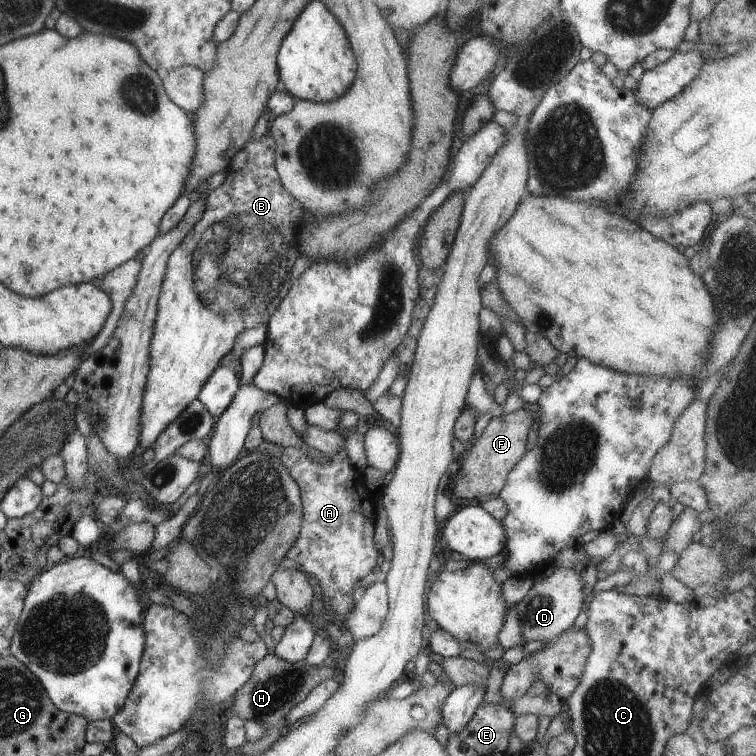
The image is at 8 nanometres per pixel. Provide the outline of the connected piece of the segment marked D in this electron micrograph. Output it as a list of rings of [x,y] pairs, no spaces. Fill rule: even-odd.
[[[556,566],[551,576],[534,581],[531,588],[527,590],[527,594],[514,605],[523,642],[541,640],[547,643],[566,632],[581,612],[583,598],[579,569]]]

